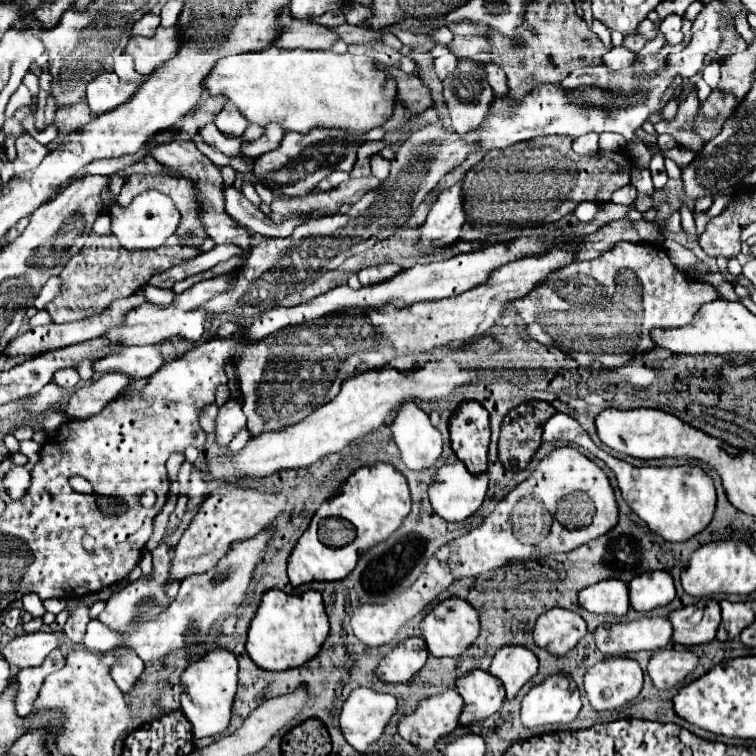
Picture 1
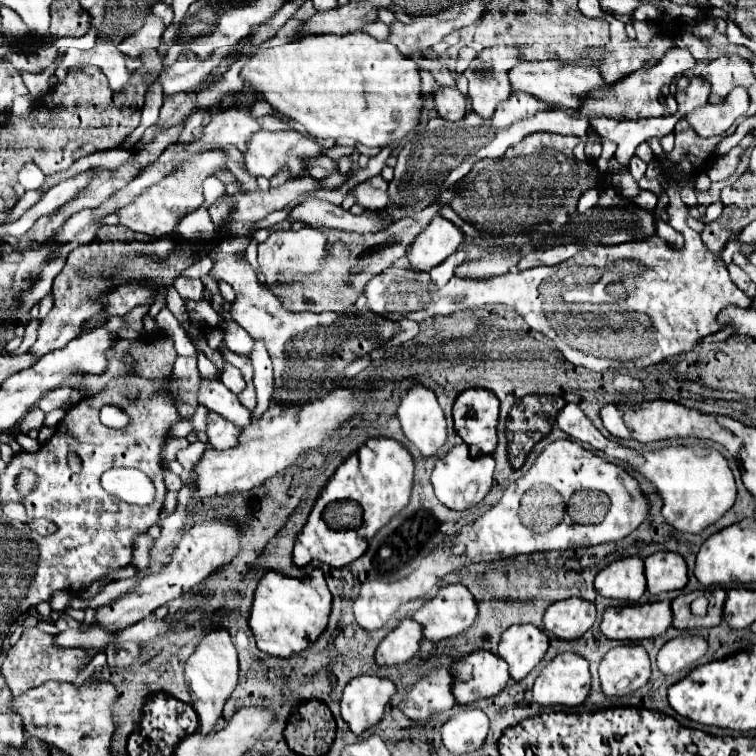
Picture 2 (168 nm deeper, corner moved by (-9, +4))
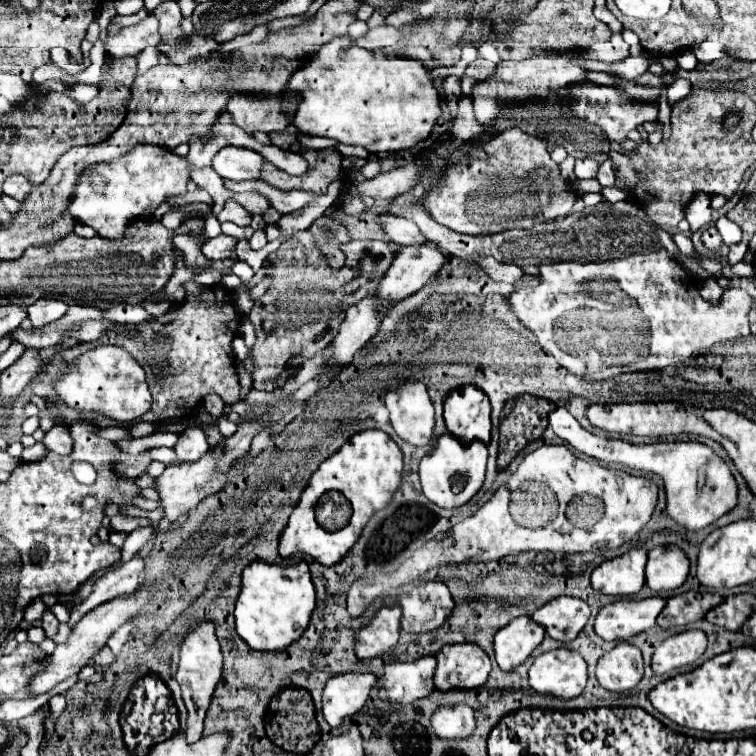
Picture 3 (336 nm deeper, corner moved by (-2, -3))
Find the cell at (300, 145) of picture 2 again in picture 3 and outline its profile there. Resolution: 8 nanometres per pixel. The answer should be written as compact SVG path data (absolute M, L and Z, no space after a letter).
M227 146L215 154L211 166L223 180L259 180L263 156L247 148Z

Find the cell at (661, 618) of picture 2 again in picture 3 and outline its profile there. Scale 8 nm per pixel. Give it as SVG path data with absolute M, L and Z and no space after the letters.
M651 596L645 600L619 600L599 610L595 634L603 640L627 640L651 626L665 606L665 598Z

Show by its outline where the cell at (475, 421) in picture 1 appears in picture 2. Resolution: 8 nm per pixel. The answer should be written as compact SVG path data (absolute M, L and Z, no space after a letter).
M466 389L454 403L456 433L470 447L470 455L492 455L496 449L498 399L488 389Z

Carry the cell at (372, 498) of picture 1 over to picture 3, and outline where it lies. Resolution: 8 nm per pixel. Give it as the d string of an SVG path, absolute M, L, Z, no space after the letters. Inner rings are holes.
M383 430L353 434L335 454L323 460L311 476L279 536L279 554L287 558L293 552L303 552L323 566L337 564L357 542L367 520L391 502L401 484L401 470L403 454ZM339 492L343 498L339 498Z

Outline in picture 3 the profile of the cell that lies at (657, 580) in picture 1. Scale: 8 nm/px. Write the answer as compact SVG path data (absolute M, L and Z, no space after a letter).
M657 546L649 552L645 576L651 590L675 590L689 576L689 558L679 546Z

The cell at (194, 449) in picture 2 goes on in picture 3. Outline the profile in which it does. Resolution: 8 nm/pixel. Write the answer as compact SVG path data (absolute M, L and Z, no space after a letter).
M149 448L149 454L153 460L159 460L163 464L167 464L175 458L175 452L171 448Z

